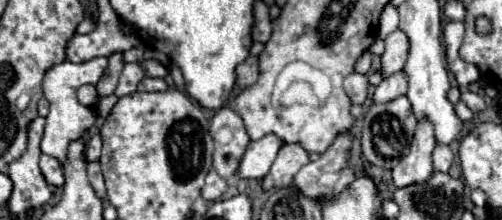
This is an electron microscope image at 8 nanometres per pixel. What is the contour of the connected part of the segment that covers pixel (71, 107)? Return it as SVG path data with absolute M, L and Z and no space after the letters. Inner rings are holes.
M96 57L96 59L88 61L88 63L78 63L78 65L70 63L70 61L62 61L62 63L56 63L52 69L48 69L48 73L44 75L42 91L44 91L44 97L50 101L50 113L46 115L42 153L56 157L62 165L64 165L64 157L68 157L70 141L76 141L76 137L80 137L80 133L88 133L88 129L96 121L94 109L82 105L76 99L76 89L80 85L86 85L86 83L96 85L106 67L108 67L108 59L106 57Z

